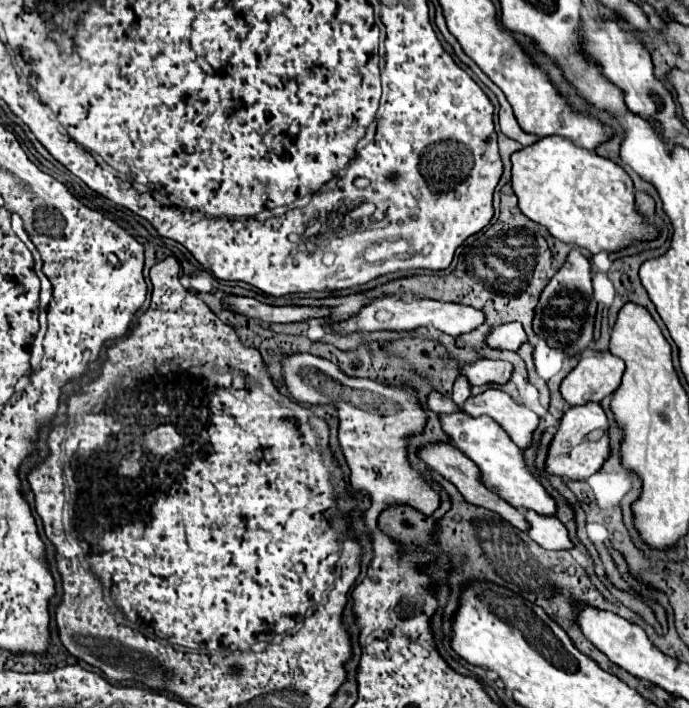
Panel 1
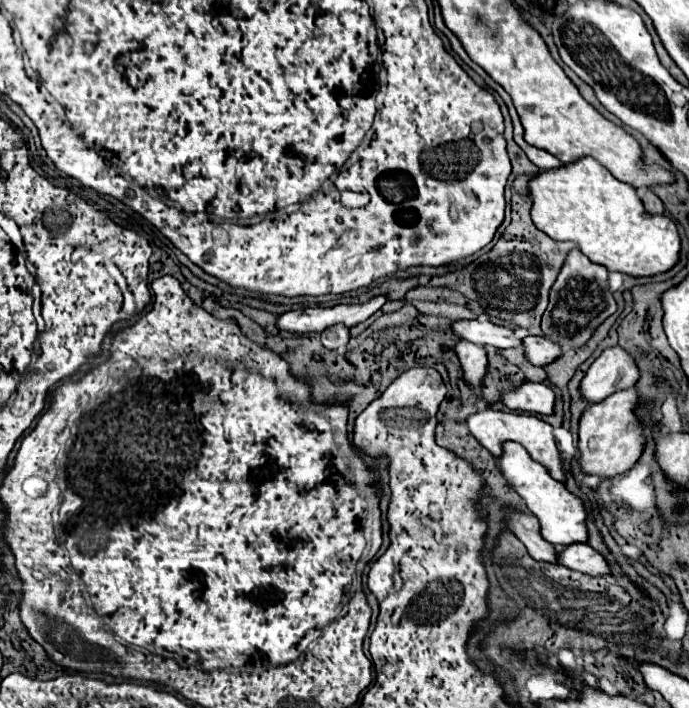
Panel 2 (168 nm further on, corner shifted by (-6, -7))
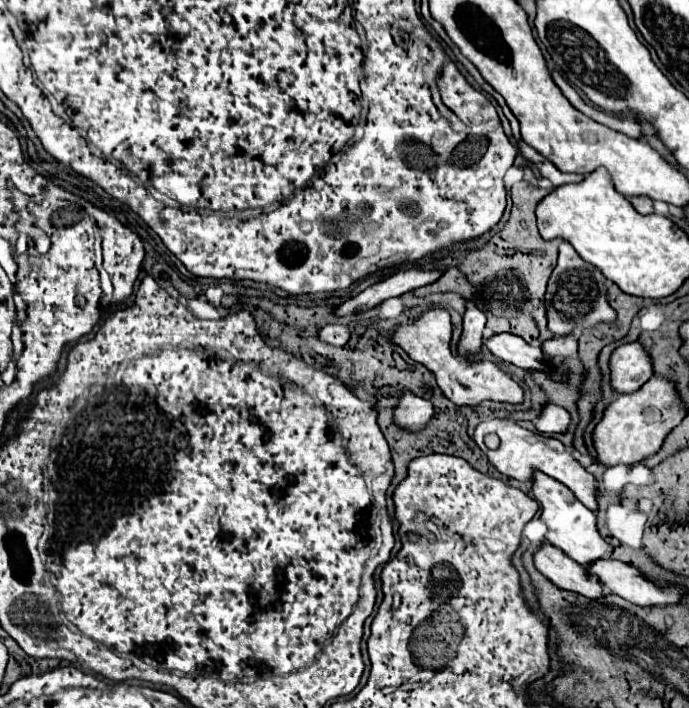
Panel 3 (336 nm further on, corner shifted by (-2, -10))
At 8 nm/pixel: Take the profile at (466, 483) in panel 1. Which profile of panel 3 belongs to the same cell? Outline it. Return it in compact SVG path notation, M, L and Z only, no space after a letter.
M544 544L536 552L534 564L548 580L552 580L556 586L564 590L572 590L590 600L598 600L606 596L602 582L594 574L590 574L584 566L580 566L578 562L568 558L562 550L550 544Z

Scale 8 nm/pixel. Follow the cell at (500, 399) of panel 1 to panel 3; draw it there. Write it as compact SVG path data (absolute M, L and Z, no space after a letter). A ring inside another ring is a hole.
M504 418L504 420L486 420L482 422L478 428L476 428L476 434L474 434L474 440L476 444L480 446L480 450L488 456L488 460L496 466L498 472L502 472L504 476L508 478L514 478L514 480L520 480L520 482L528 482L532 484L534 480L534 472L542 472L558 482L562 482L564 486L568 486L572 490L572 494L592 512L598 510L598 486L596 486L596 478L592 474L588 474L580 464L578 460L574 460L574 456L568 452L568 448L558 442L556 438L548 438L544 434L536 434L536 432L530 432L522 426L518 426L514 420L510 418ZM486 434L498 434L500 436L500 448L496 450L488 450L484 446L484 436Z

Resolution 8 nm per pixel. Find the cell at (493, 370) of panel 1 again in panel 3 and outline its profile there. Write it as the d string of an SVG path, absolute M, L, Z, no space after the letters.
M548 404L540 414L540 418L536 420L536 428L542 434L564 434L568 432L568 426L570 426L568 410L556 404Z

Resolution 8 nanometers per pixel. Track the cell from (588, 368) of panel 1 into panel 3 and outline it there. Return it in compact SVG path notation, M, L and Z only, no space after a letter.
M640 342L622 344L612 352L612 388L618 394L636 392L654 376L654 366L650 354Z

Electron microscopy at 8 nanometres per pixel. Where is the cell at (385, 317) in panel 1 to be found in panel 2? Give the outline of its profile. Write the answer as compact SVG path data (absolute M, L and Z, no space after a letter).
M460 319L452 323L454 335L476 345L492 345L498 349L520 347L520 339L512 335L512 329L496 325L490 319Z

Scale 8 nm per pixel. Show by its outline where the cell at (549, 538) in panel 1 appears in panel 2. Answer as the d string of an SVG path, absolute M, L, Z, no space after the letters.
M572 543L570 547L560 547L560 549L562 551L558 551L558 563L562 563L564 567L588 575L610 573L604 557L598 551L594 551L588 543Z

